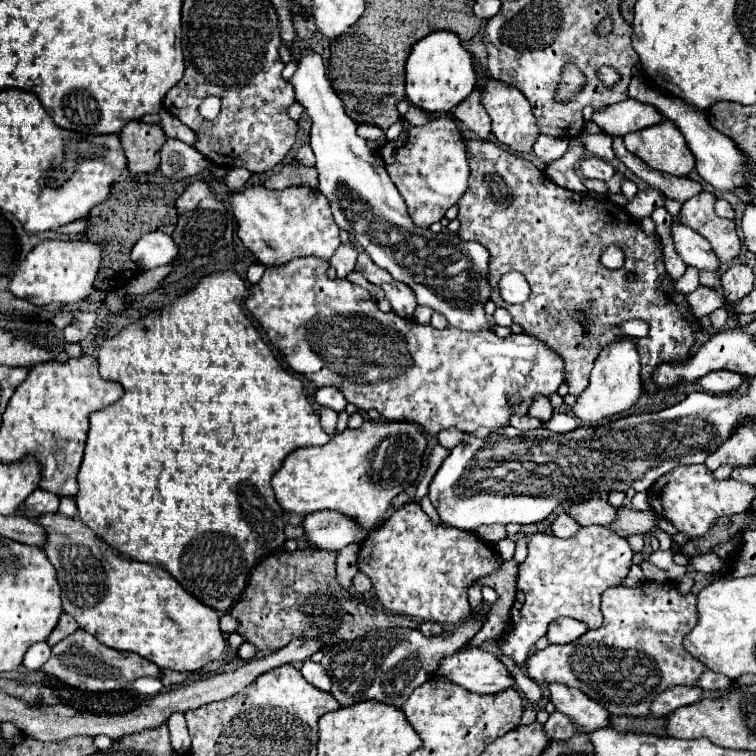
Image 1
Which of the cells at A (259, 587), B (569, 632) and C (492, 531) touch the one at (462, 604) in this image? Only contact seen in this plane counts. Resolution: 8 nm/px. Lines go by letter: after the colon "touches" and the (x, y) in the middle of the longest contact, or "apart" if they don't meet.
A: touches (396, 614)
B: apart
C: touches (483, 539)

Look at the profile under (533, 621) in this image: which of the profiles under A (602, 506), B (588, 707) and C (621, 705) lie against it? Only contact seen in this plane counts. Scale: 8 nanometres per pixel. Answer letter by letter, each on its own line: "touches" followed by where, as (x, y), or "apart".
A: touches (595, 524)
B: apart
C: touches (600, 606)

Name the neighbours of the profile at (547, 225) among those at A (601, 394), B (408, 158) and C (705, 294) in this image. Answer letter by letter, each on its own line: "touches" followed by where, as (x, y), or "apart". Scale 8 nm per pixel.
A: touches (595, 360)
B: touches (469, 171)
C: touches (688, 308)

